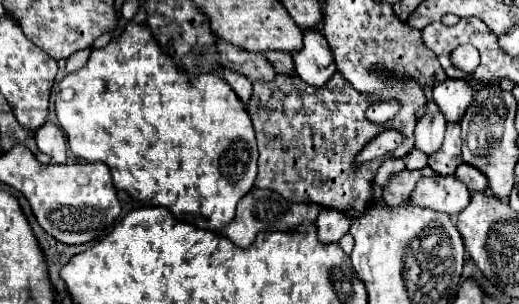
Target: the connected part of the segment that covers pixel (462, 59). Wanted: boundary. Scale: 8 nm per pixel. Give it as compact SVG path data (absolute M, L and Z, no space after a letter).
M458 48L452 52L452 64L460 70L464 70L466 74L472 74L478 64L480 64L480 56L476 48Z

